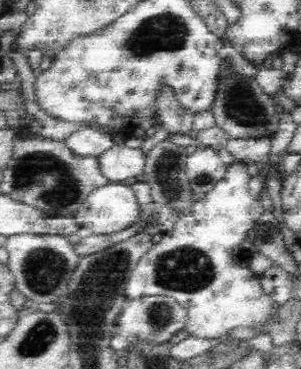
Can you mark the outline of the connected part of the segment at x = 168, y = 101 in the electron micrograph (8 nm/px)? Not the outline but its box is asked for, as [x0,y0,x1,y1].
[158,93,195,135]

